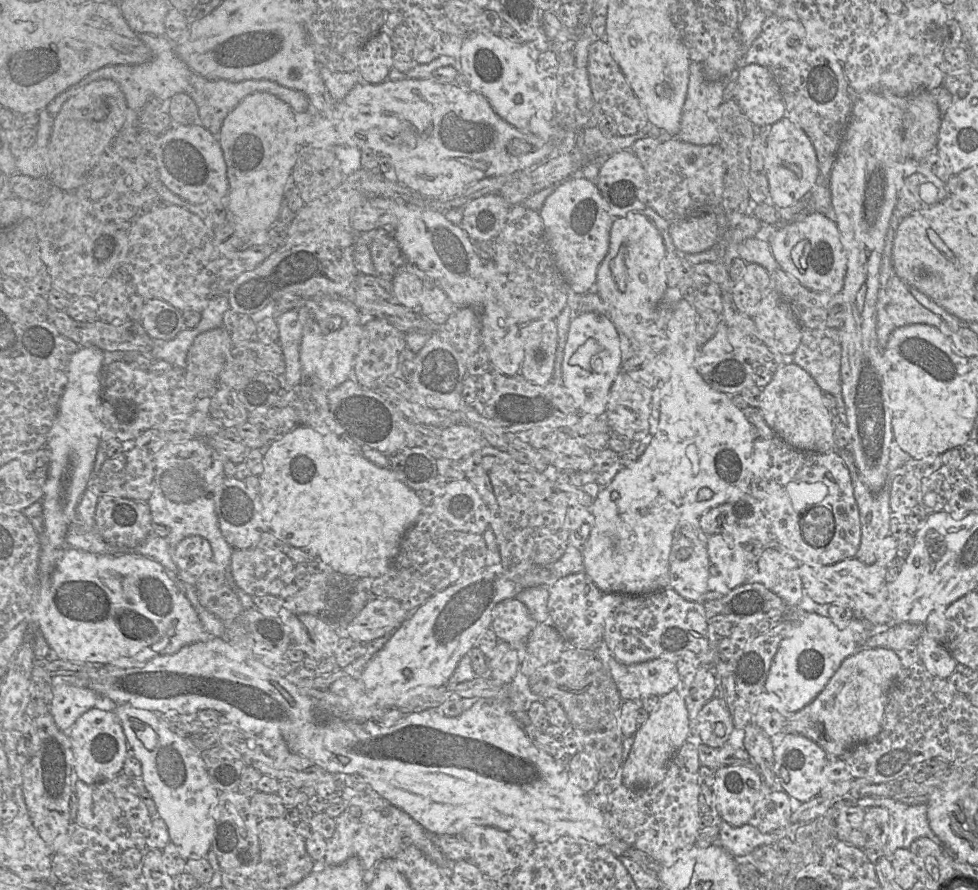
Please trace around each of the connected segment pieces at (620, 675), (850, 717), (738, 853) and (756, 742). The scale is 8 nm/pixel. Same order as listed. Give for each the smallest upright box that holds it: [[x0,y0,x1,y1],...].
[[593,646,680,701],[783,649,901,758],[716,819,806,857],[743,723,781,796]]

